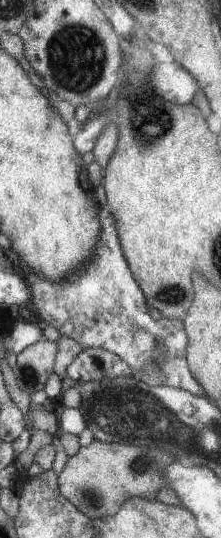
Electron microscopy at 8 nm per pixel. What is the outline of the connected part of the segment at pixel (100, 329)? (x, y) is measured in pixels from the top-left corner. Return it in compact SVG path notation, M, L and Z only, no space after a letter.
M106 207L98 211L98 222L101 230L92 254L78 268L71 270L62 280L55 281L43 274L33 273L33 281L28 286L31 287L31 301L39 317L46 325L55 327L61 336L70 337L82 348L99 348L118 355L130 367L131 375L145 385L179 388L196 396L203 395L202 386L193 377L186 363L188 339L182 321L163 317L156 321L149 316L146 298L128 266L114 217Z

